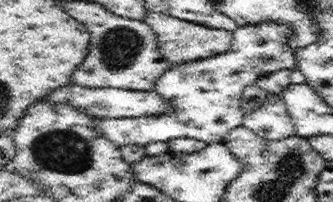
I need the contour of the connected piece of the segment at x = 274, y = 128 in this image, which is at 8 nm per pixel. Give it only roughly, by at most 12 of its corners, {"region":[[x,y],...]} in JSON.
{"region":[[282,97],[245,115],[245,125],[268,140],[298,134]]}

